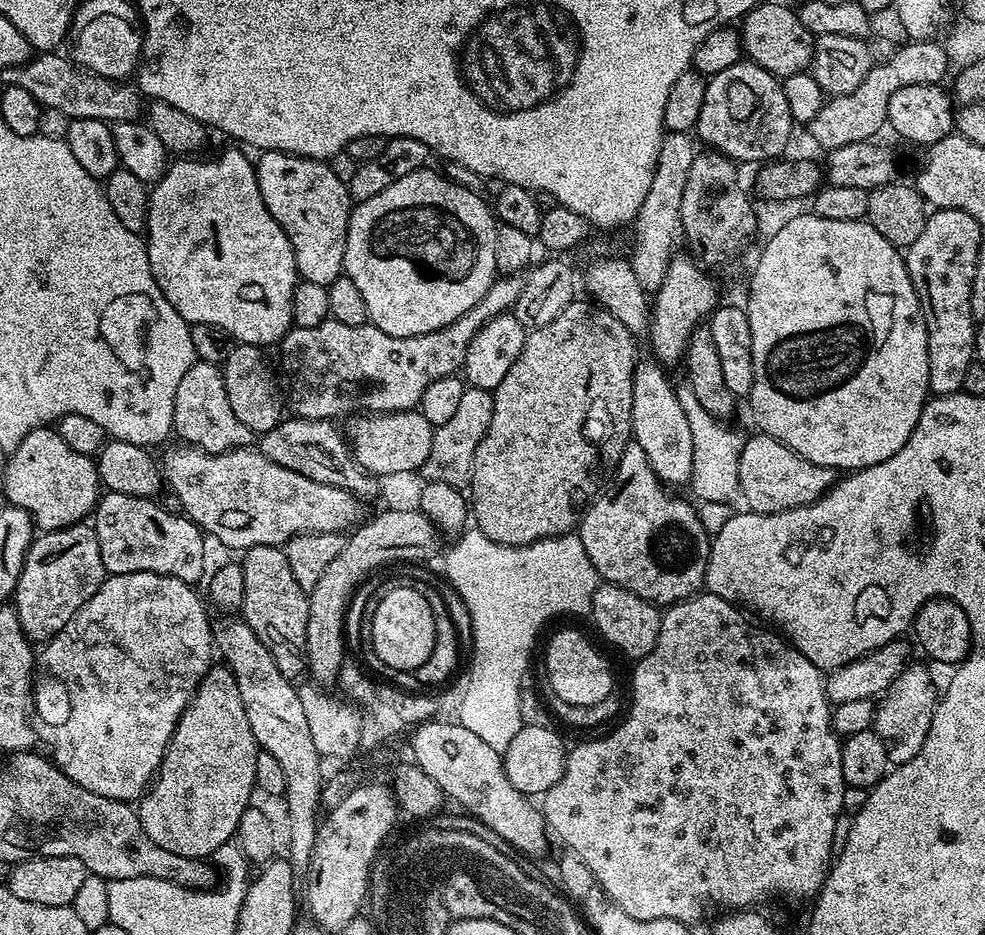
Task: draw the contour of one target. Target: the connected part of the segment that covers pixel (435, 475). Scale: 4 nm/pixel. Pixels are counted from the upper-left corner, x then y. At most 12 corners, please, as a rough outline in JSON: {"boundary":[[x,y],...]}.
{"boundary":[[465,387],[435,425],[425,481],[464,490],[494,414],[492,392]]}

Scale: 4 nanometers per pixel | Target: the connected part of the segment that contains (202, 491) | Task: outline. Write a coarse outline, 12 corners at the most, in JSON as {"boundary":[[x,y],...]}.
{"boundary":[[179,447],[163,483],[228,548],[344,534],[361,497],[255,447]]}

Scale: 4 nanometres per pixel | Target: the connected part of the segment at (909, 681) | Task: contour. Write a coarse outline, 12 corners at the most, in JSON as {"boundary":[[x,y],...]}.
{"boundary":[[909,663],[876,704],[888,763],[922,750],[936,709],[929,665]]}

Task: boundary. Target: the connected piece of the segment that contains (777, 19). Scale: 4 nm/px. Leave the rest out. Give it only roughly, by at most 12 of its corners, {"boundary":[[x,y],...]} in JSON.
{"boundary":[[795,7],[742,18],[743,55],[783,78],[811,69],[814,37]]}

